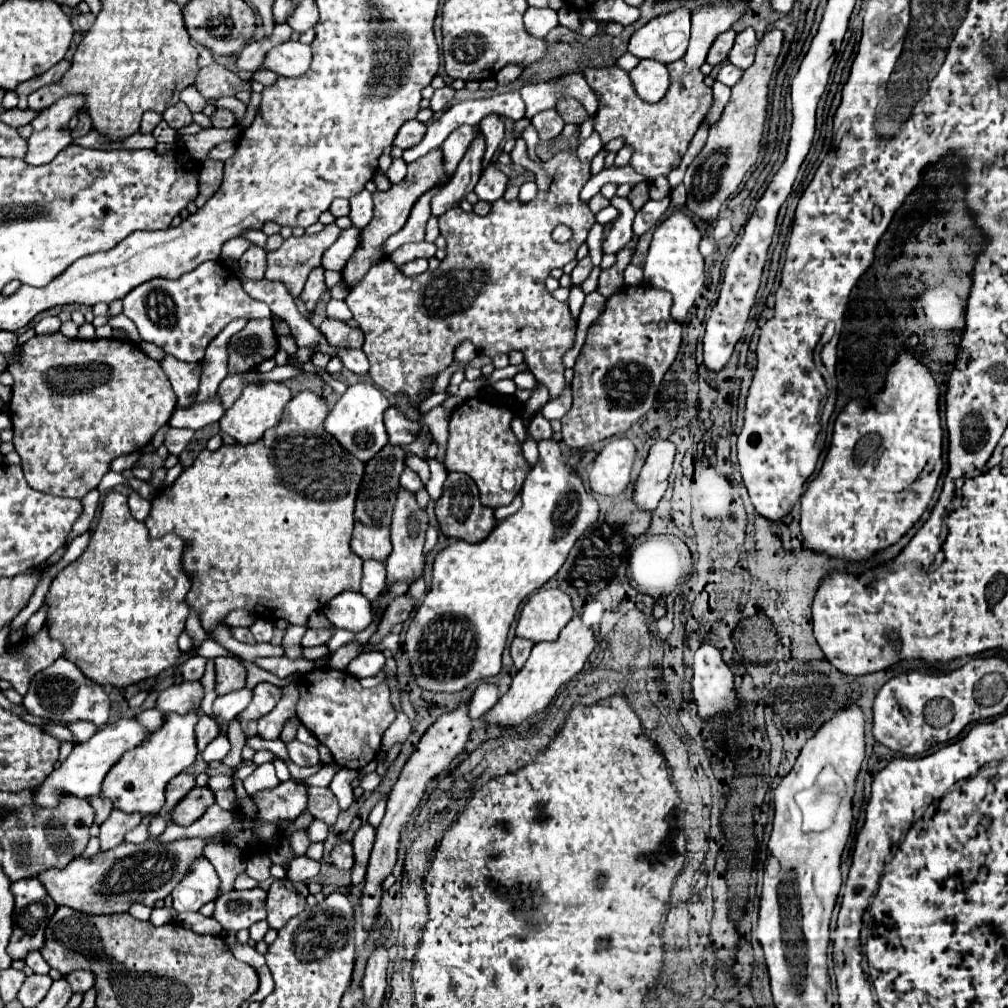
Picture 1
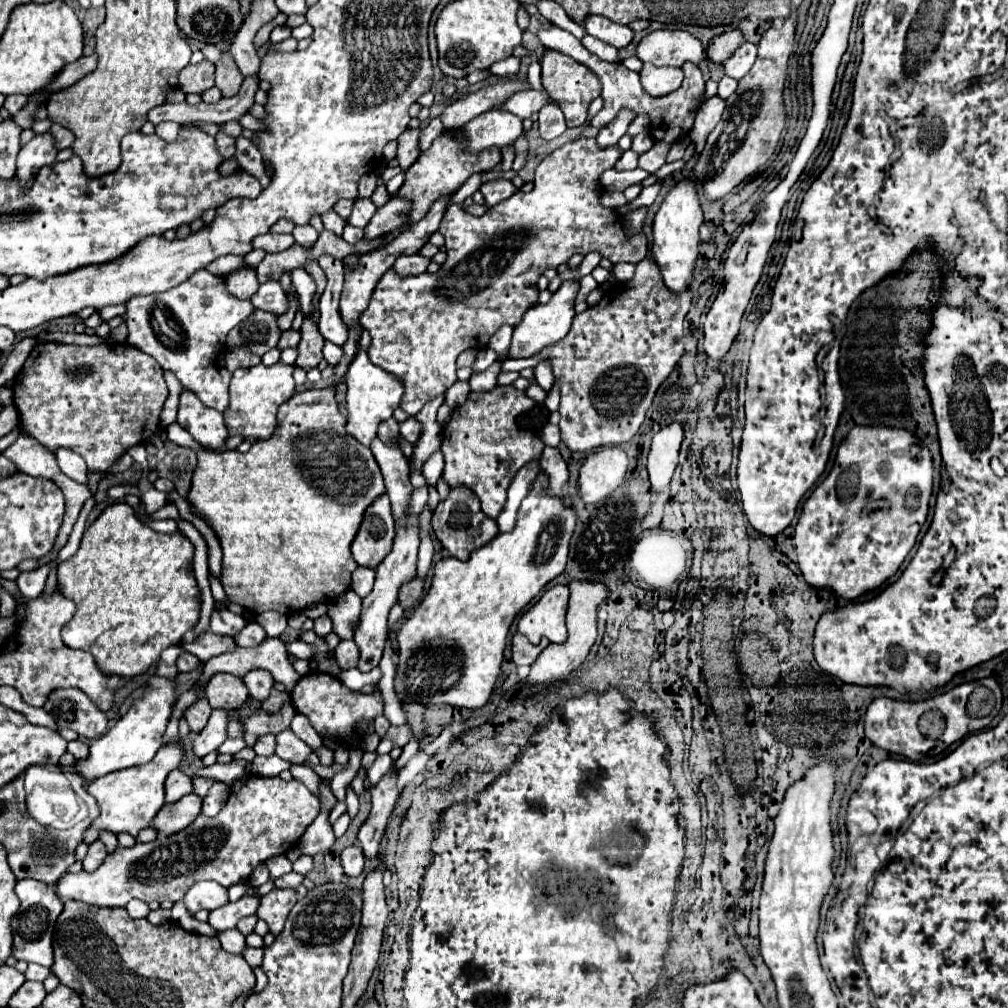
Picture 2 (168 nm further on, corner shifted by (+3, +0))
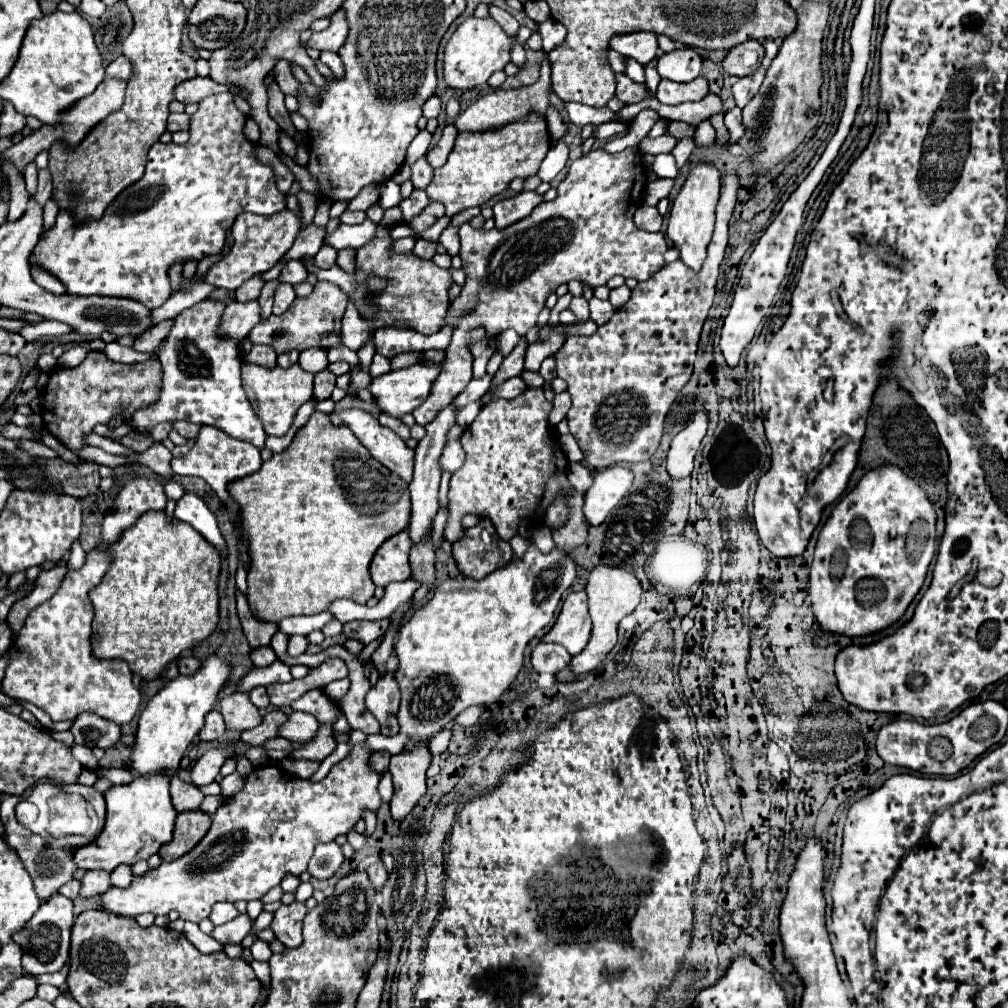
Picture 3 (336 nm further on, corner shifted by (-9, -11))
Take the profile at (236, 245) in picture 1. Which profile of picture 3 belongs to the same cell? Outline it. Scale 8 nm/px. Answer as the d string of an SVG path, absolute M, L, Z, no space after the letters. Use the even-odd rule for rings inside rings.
M381 224L377 226L375 240L371 240L371 244L365 244L363 248L357 250L357 264L355 264L353 276L349 276L339 266L319 270L307 262L311 262L311 258L303 258L307 272L315 274L319 280L337 284L347 294L347 298L355 304L359 314L363 318L375 320L377 328L393 326L395 322L403 322L407 328L411 328L415 332L435 334L445 324L445 314L447 314L447 304L449 304L449 288L453 284L449 270L439 268L433 260L423 260L423 258L415 256L413 252L407 252L407 254L393 252L393 238L389 236L389 228L385 228ZM369 276L385 278L387 286L379 294L373 294L367 286Z

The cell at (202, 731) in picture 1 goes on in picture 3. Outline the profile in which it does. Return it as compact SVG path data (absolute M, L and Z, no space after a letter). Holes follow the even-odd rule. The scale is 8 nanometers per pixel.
M213 710L213 712L209 712L209 714L207 714L205 726L203 726L203 730L199 732L199 738L201 738L201 740L211 742L211 740L219 740L219 738L223 736L223 732L225 732L223 716L221 716L221 712L219 712L219 710Z

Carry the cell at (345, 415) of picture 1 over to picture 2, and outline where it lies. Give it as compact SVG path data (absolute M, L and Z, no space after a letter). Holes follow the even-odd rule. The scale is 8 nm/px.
M359 349L357 355L353 357L349 371L345 375L345 383L347 383L347 425L345 429L361 445L371 447L371 441L377 437L377 425L389 419L393 411L397 409L401 395L403 395L403 383L395 379L393 375L385 373L381 367L375 367L363 349Z

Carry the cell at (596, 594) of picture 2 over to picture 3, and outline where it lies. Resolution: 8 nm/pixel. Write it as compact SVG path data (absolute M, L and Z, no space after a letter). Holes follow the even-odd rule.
M607 564L591 570L585 590L589 594L589 614L593 620L593 634L591 634L587 648L581 654L571 658L571 668L575 674L587 674L603 662L603 658L617 644L617 624L621 622L621 618L625 614L631 614L635 610L635 606L641 602L641 594L643 594L641 582L631 572L623 572L623 568L611 568Z

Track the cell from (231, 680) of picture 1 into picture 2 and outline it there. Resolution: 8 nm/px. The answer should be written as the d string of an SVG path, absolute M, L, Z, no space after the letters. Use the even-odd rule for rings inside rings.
M231 673L213 675L205 687L205 697L213 709L221 707L233 711L247 699L247 695L249 693L247 687L243 685L243 679Z

